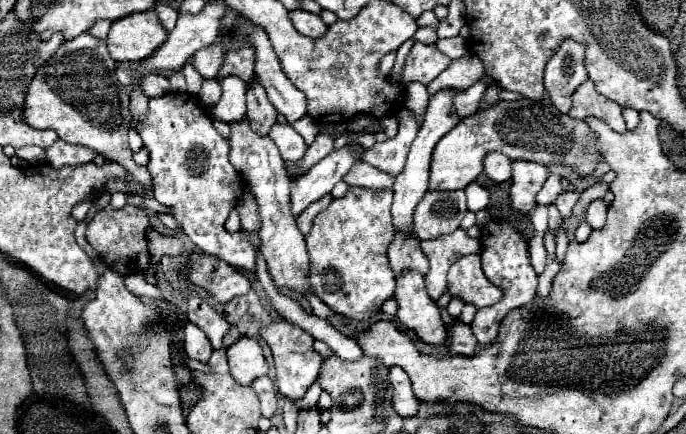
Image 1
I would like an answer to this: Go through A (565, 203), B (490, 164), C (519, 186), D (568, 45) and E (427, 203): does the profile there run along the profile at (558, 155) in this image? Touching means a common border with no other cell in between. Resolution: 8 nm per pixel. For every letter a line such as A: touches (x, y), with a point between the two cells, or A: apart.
A: apart
B: touches (494, 151)
C: touches (530, 160)
D: touches (558, 109)
E: touches (446, 190)

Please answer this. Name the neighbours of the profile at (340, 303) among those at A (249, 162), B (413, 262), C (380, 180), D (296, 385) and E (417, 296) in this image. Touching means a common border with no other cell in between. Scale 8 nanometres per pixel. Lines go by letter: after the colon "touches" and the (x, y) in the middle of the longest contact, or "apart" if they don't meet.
A: touches (308, 265)
B: touches (387, 255)
C: touches (370, 188)
D: apart
E: touches (394, 287)

